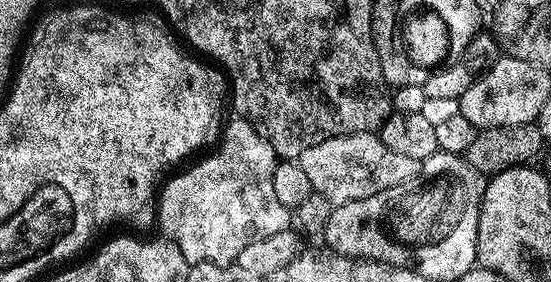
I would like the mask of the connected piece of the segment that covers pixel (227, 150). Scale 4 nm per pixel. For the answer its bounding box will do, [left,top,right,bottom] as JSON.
[159,117,293,265]

